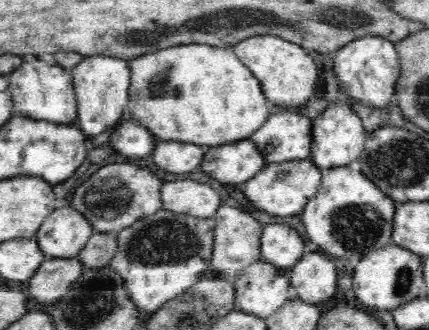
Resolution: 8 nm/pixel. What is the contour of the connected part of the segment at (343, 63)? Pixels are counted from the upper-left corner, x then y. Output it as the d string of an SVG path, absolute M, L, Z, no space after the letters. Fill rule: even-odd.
M368 35L352 40L335 52L334 64L331 72L336 75L340 89L349 101L356 100L360 104L376 107L375 110L384 109L392 104L396 93L396 82L400 77L401 63L396 44L381 38Z

